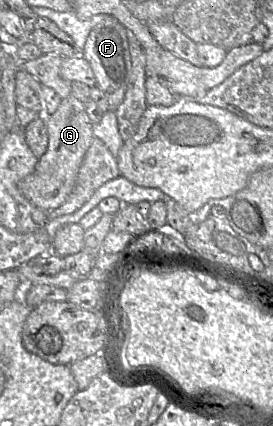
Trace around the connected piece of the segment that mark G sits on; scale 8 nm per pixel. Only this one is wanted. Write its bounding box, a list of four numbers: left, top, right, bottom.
[17,94,94,212]

